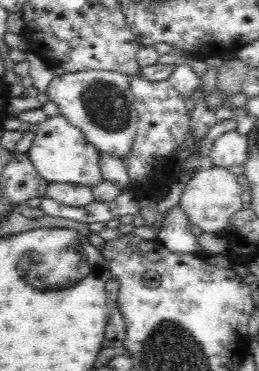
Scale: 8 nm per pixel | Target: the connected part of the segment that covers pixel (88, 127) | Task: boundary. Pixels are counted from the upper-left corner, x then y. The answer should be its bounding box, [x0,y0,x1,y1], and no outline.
[45,71,139,158]

